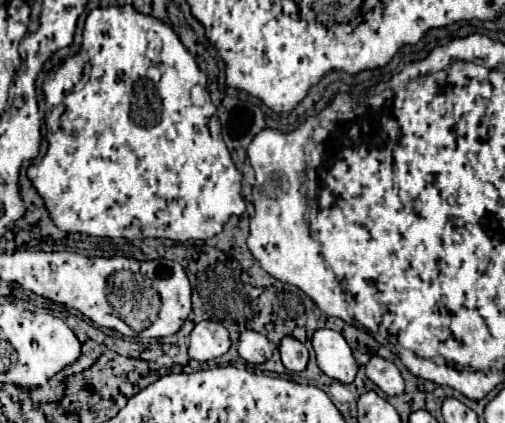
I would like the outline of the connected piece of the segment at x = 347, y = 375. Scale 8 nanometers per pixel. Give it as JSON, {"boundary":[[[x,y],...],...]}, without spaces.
{"boundary":[[[321,328],[313,334],[313,350],[317,358],[317,366],[333,380],[343,384],[353,382],[357,374],[357,362],[351,354],[349,344],[341,336],[341,332]]]}

